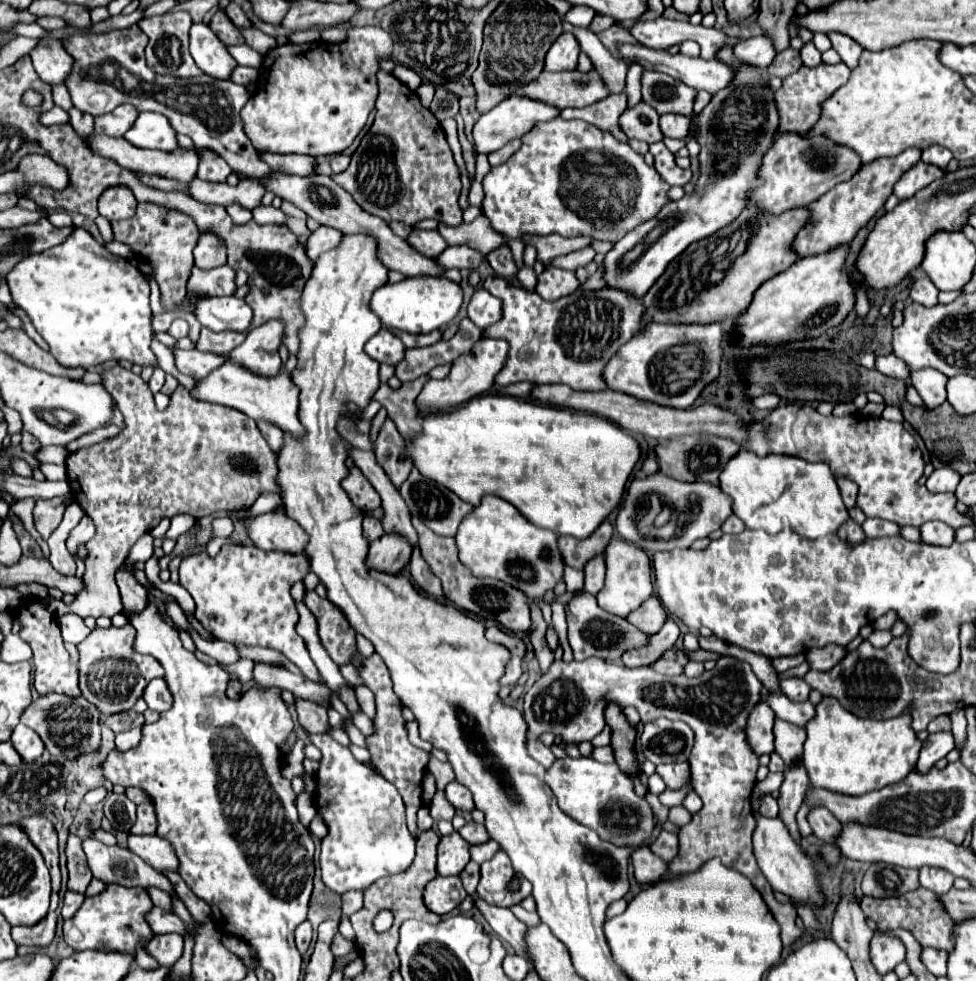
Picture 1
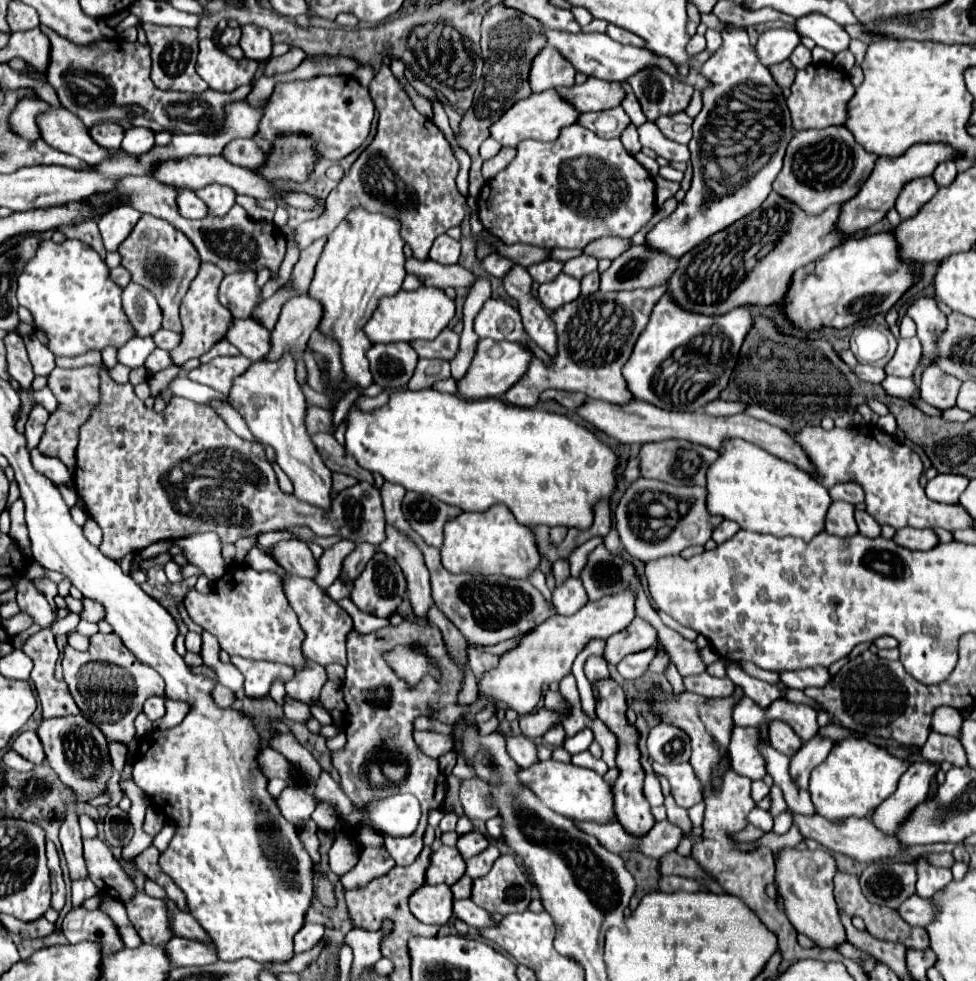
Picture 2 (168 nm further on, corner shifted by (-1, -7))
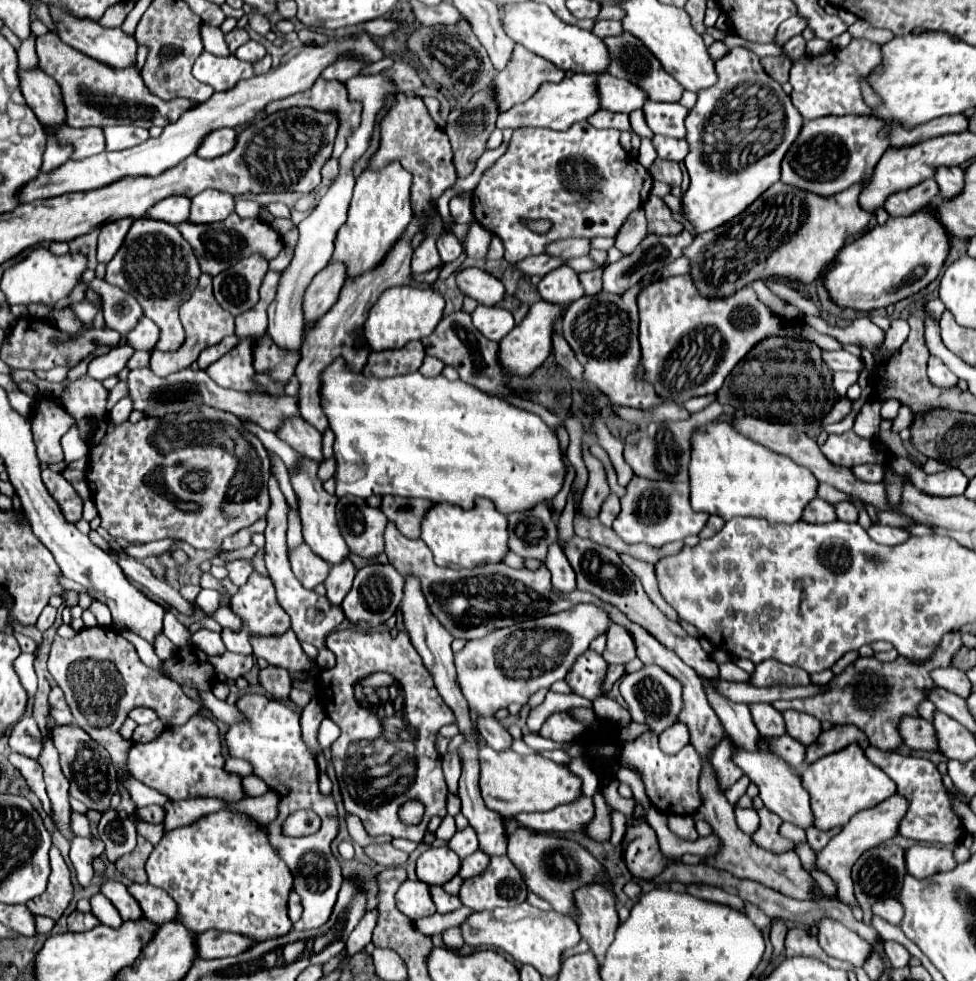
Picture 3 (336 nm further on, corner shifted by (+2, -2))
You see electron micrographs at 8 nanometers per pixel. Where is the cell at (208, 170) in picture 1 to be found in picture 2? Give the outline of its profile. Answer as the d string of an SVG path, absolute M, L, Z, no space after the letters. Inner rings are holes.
M208 184L206 188L200 188L196 192L210 208L208 214L214 216L224 216L232 206L234 206L234 196L236 192L230 186L222 186L222 184Z

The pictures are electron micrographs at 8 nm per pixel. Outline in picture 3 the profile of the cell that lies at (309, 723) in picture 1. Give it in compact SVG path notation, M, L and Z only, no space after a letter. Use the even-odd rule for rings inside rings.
M269 665L259 671L259 685L273 697L277 699L289 699L289 689L291 689L291 677L287 669Z

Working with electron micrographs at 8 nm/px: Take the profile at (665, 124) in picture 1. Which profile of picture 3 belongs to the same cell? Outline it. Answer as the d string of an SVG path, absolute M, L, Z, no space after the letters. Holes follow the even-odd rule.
M647 101L643 105L643 115L649 125L649 129L655 135L663 137L675 137L683 139L685 137L685 117L687 109L681 103L657 103L657 101Z

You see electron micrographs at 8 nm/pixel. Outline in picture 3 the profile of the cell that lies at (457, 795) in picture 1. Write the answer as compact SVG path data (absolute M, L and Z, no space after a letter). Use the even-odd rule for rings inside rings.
M485 745L479 751L481 763L481 795L493 811L501 817L515 817L517 813L551 811L559 803L569 803L581 795L581 779L575 777L567 767L557 765L539 755L517 755L515 751L495 751Z

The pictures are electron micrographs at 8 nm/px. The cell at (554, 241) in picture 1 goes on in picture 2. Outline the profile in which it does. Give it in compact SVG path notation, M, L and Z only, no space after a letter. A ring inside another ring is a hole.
M598 238L598 240L592 240L582 252L594 256L596 260L600 260L600 258L614 260L628 248L628 244L630 244L630 240L622 240L622 238Z

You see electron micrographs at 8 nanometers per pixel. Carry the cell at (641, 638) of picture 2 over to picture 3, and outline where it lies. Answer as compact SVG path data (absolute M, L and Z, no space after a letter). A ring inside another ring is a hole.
M611 625L607 629L607 647L603 651L603 659L607 663L617 663L625 665L635 657L635 643L627 629L619 625Z

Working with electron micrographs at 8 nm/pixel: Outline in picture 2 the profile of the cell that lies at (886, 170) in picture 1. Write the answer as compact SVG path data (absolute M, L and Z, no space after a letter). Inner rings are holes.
M914 144L914 148L910 148L910 152L906 152L906 156L896 156L894 160L890 160L888 156L878 158L872 174L862 184L860 192L852 200L848 200L848 202L842 204L840 216L836 220L836 230L844 238L848 238L848 236L852 236L858 230L866 230L866 228L874 226L894 206L894 202L896 202L902 186L908 180L930 176L934 172L936 164L942 162L942 160L950 160L950 148L942 148L942 144Z

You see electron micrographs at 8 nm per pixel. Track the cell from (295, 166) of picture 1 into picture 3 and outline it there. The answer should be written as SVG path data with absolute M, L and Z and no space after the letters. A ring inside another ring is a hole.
M227 127L211 131L209 135L205 135L205 139L201 141L195 153L203 159L215 159L231 151L231 147L235 147L235 133L237 133L235 129L227 129Z

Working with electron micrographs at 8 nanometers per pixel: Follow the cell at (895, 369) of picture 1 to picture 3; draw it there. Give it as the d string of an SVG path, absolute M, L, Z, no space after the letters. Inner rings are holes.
M843 349L839 351L823 351L821 353L823 361L827 363L827 367L831 371L861 371L863 369L863 359L861 357L855 357Z

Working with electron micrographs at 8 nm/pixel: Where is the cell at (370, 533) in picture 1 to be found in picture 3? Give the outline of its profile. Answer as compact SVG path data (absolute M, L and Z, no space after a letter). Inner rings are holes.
M347 559L347 563L341 563L339 567L331 567L331 573L323 583L327 589L327 599L331 605L341 605L341 599L345 599L345 595L351 589L355 573L357 571L349 559Z

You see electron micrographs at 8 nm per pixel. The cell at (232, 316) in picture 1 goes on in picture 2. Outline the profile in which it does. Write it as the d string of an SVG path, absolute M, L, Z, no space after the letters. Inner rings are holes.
M252 316L232 318L232 324L224 338L252 362L262 360L270 350L270 332Z

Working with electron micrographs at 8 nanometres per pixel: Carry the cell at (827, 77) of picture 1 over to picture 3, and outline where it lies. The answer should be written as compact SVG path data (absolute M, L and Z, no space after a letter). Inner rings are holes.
M851 39L847 47L831 49L821 55L803 55L791 67L791 101L805 121L825 115L869 115L873 109L863 101L861 79L867 79L875 67L881 65L881 59L881 45L867 39Z

